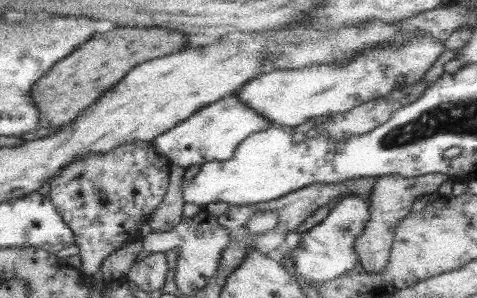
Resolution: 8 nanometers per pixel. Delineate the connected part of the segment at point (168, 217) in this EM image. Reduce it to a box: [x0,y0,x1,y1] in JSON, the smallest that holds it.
[149,165,186,232]

